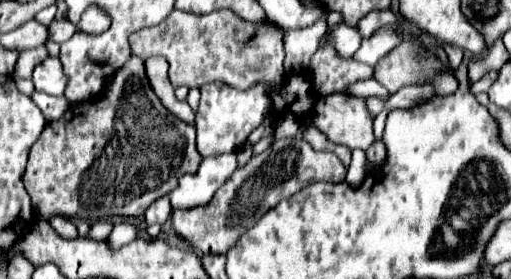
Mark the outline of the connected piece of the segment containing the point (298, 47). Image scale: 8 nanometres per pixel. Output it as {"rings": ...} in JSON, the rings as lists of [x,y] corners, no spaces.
{"rings":[[[325,19],[317,21],[313,27],[307,29],[281,29],[285,35],[285,71],[291,73],[305,73],[313,53],[317,51],[319,39],[325,33],[327,23]]]}

